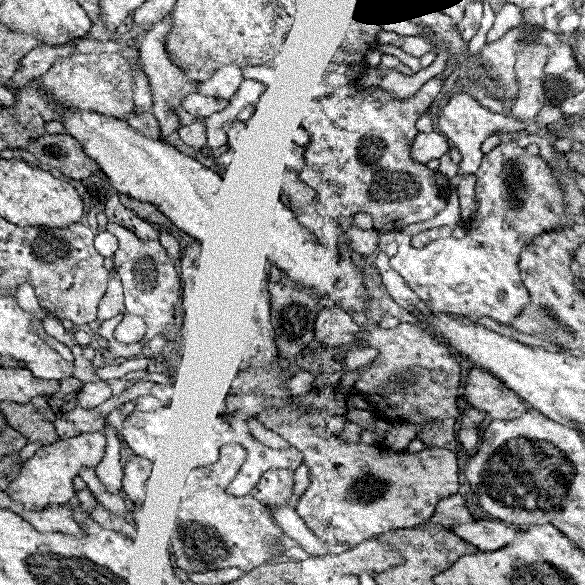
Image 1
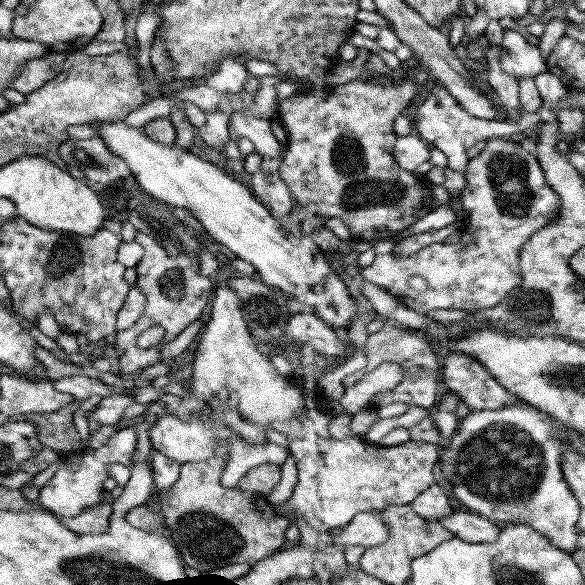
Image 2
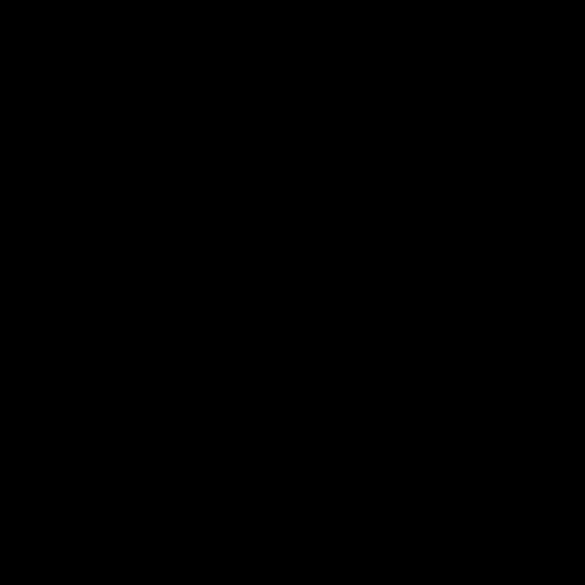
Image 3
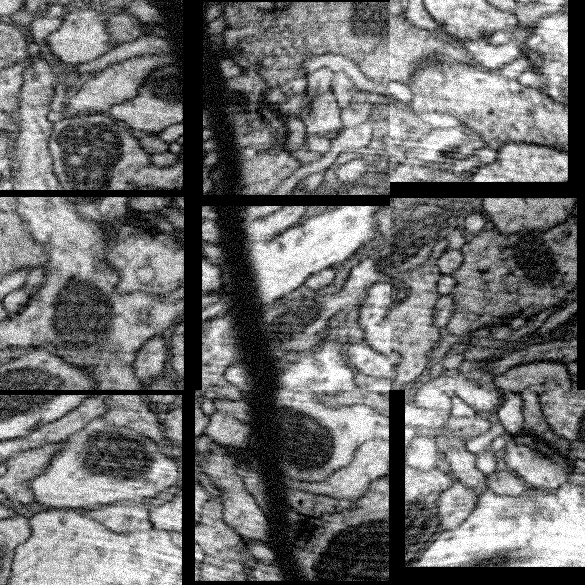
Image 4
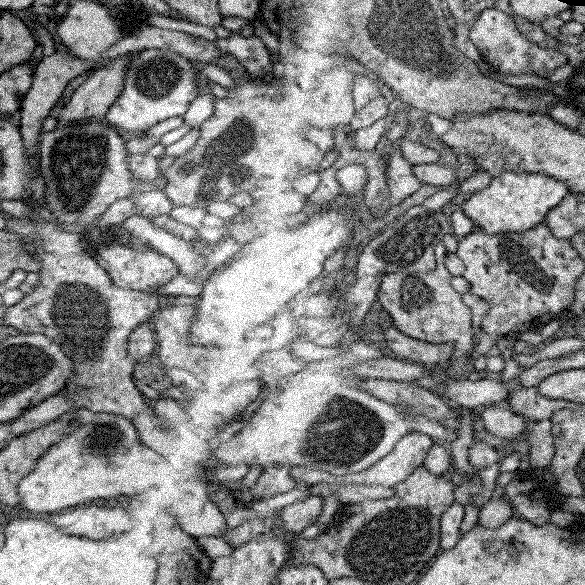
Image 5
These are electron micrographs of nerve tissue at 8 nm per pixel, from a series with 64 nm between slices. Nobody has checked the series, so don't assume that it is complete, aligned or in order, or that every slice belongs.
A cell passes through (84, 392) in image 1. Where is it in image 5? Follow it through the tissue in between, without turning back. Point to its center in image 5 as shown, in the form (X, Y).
(500, 424)

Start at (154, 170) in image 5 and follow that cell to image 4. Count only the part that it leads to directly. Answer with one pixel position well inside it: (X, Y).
(164, 160)

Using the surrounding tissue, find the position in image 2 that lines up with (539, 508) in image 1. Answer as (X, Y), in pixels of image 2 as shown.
(513, 503)

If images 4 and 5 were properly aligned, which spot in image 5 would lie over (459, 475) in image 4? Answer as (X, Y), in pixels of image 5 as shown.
(461, 497)

